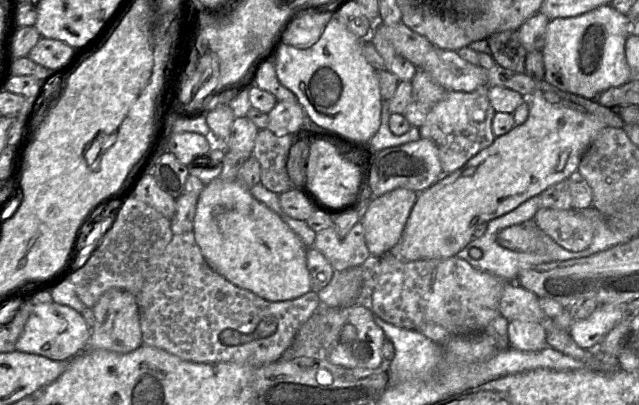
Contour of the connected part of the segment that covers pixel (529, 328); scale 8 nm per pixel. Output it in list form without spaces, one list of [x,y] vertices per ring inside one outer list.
[[[512,320],[508,322],[507,332],[509,348],[539,351],[547,346],[544,323]]]

